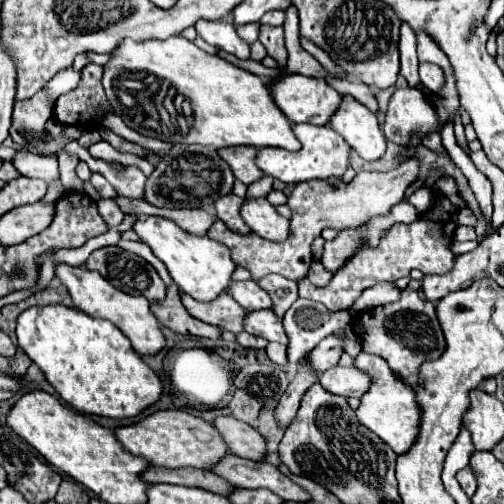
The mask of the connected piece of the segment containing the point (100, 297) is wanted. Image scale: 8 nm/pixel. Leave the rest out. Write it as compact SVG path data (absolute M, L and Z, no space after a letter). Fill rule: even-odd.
M58 263L54 267L54 277L68 289L76 309L88 313L90 317L112 321L116 327L120 327L122 333L126 333L134 351L138 351L140 355L152 355L164 347L164 335L160 333L160 325L156 317L150 313L150 303L146 297L134 297L134 295L118 291L98 271L90 271L84 265L72 267L66 263Z

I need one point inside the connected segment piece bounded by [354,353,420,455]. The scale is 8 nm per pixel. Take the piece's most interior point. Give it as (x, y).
(389, 409)

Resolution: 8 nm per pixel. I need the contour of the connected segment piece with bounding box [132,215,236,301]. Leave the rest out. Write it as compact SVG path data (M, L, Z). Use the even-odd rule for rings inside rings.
M150 215L146 219L136 219L132 229L166 265L170 277L180 287L180 291L186 291L198 301L212 301L216 295L220 295L230 287L230 275L236 265L230 259L230 251L222 243L212 241L206 235L204 237L190 235L188 231L180 229L174 221L156 215Z

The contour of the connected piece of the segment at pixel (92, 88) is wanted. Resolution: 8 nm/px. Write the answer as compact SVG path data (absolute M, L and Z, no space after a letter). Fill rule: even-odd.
M88 63L80 71L78 87L58 97L54 107L54 117L62 125L78 125L82 129L90 129L100 109L110 111L100 79L102 79L102 67Z

